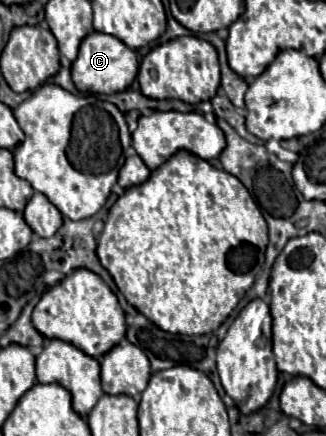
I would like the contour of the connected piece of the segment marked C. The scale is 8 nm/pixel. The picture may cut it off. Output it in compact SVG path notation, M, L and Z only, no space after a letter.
M91 32L81 48L79 48L79 56L72 63L71 76L75 82L75 88L79 92L95 92L95 94L115 94L115 92L123 92L131 86L131 82L137 76L137 54L135 50L127 48L119 38L103 34L103 32Z

